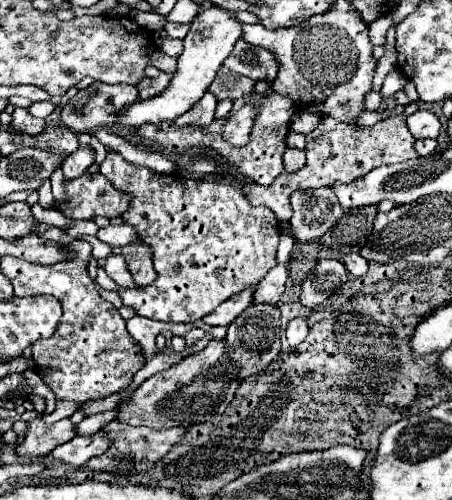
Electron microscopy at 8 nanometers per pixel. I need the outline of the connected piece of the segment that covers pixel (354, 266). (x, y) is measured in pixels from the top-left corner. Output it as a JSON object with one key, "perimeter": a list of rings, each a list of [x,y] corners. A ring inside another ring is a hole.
{"perimeter":[[[346,253],[342,263],[348,269],[348,273],[354,277],[362,277],[368,271],[368,261],[360,253]]]}

